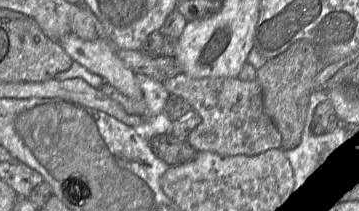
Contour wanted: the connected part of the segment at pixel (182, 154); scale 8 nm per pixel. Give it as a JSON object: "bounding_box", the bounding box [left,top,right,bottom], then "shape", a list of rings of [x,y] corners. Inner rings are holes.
{"bounding_box":[147,133,197,166],"shape":[[[170,133],[148,134],[147,142],[153,153],[170,166],[190,161],[197,153],[186,140],[180,140]]]}

